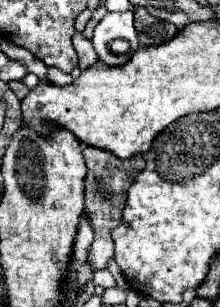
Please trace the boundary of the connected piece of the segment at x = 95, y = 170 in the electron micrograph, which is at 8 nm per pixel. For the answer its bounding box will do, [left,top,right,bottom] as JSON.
[83,147,145,271]

